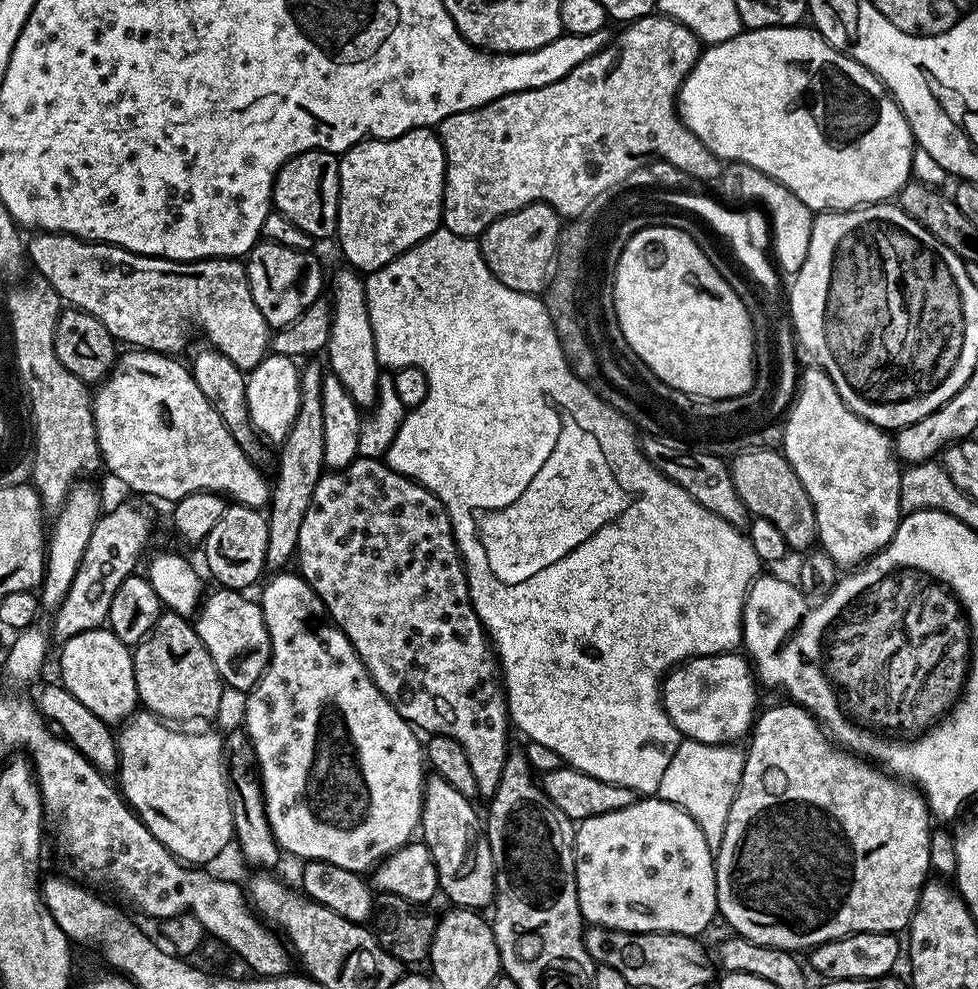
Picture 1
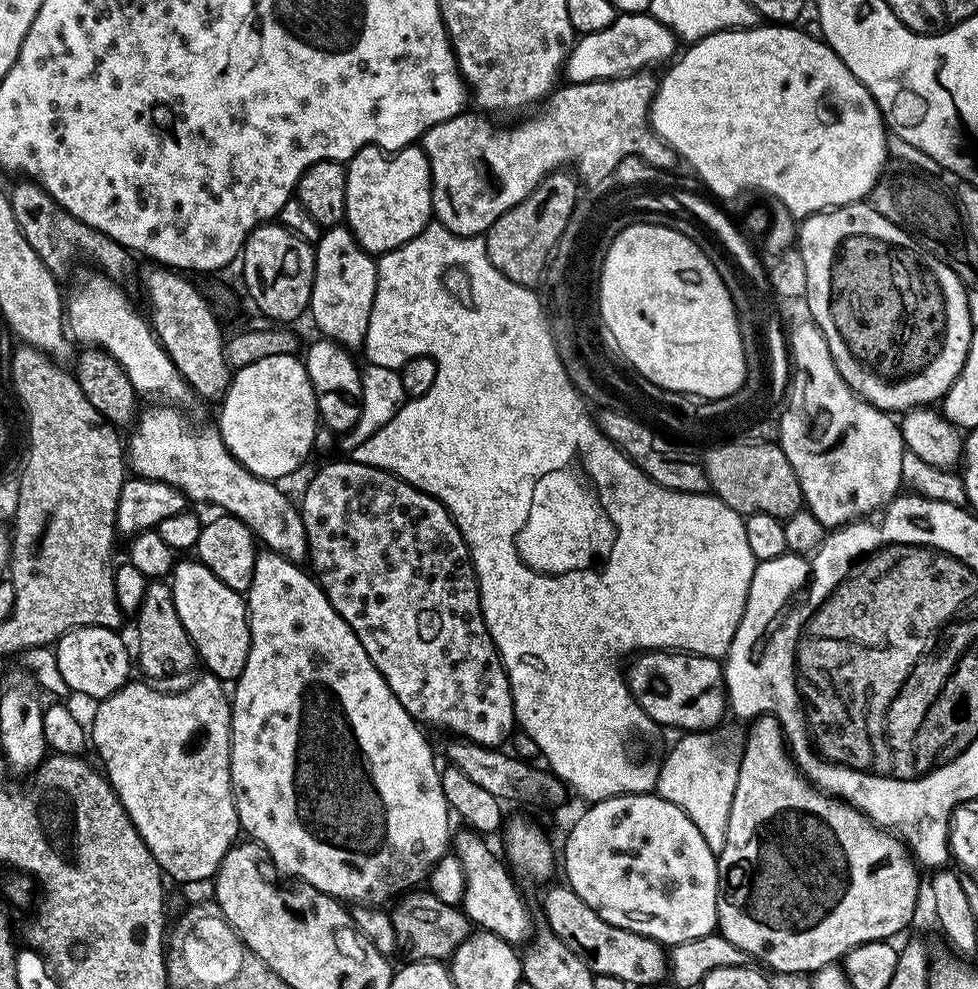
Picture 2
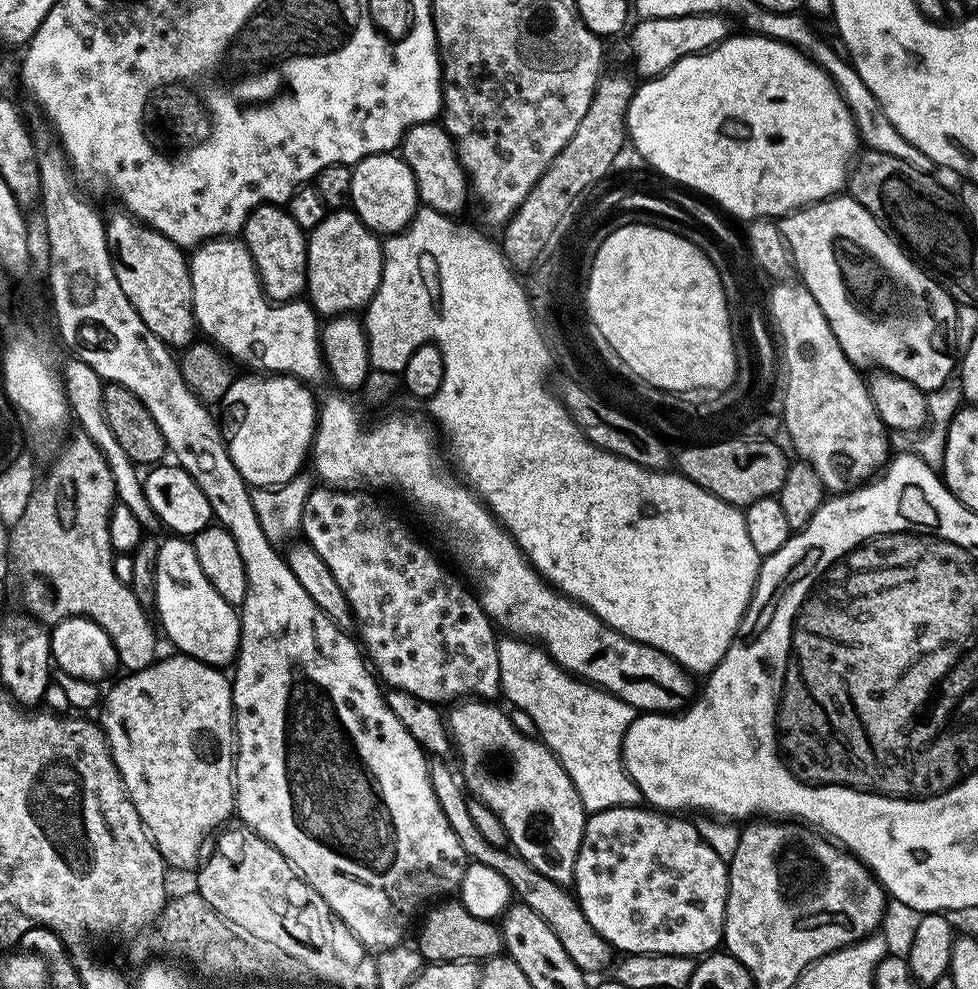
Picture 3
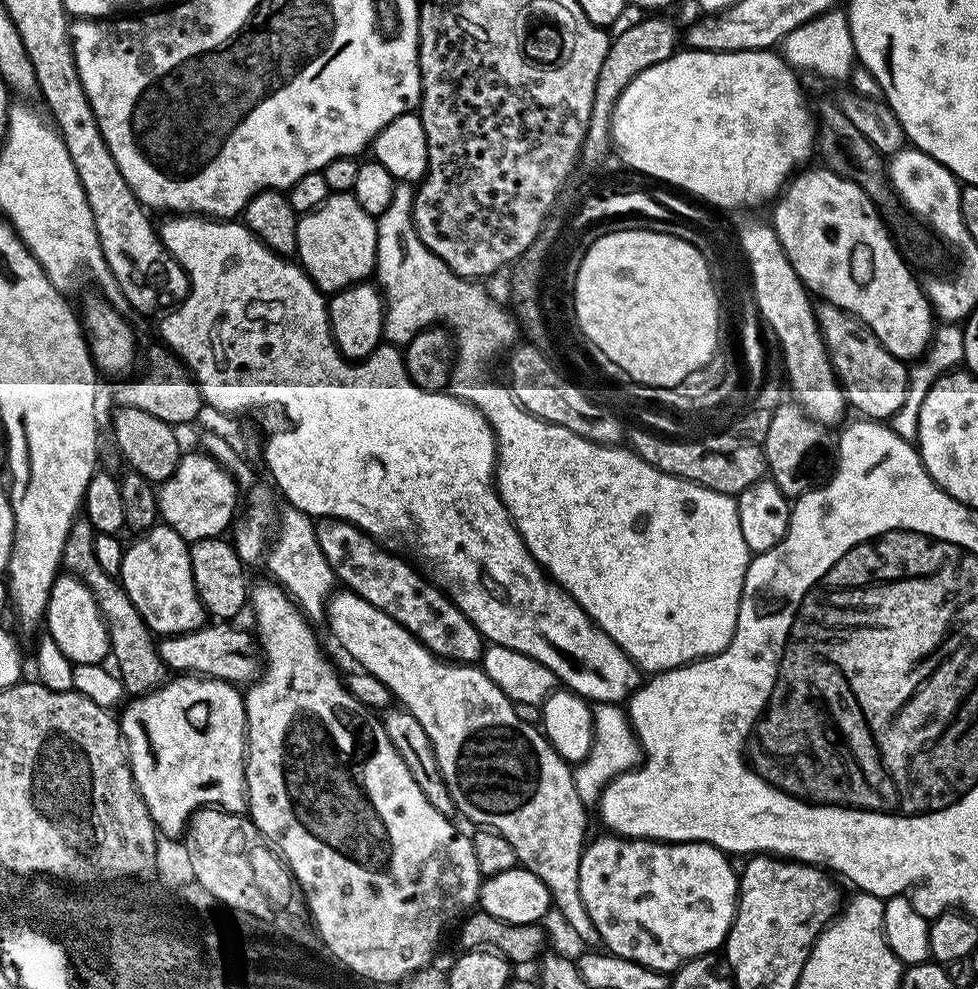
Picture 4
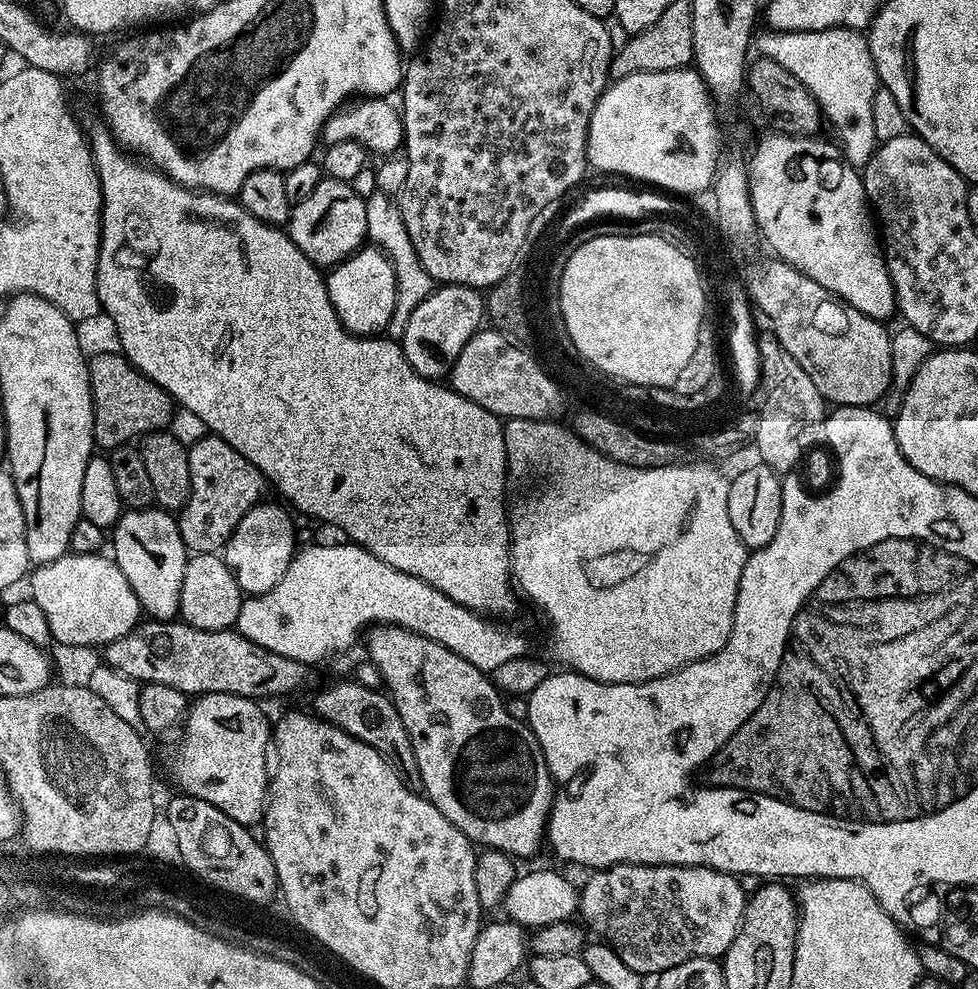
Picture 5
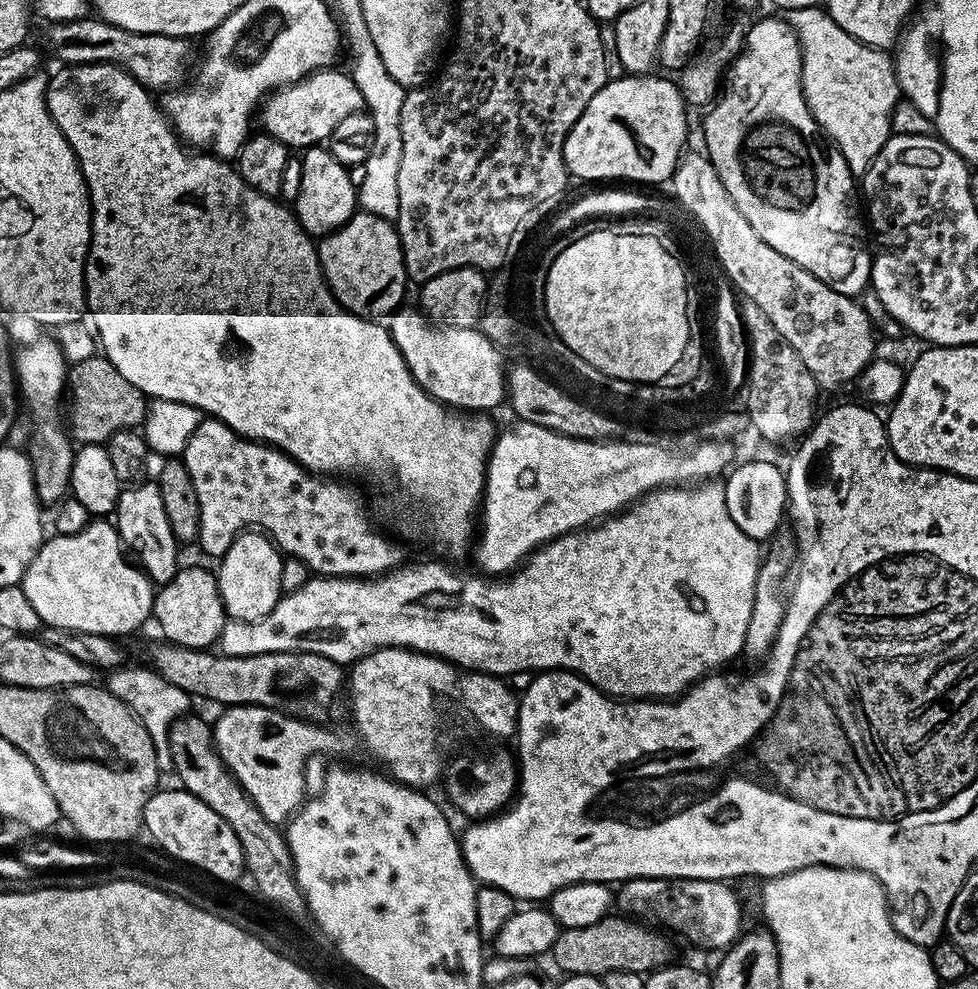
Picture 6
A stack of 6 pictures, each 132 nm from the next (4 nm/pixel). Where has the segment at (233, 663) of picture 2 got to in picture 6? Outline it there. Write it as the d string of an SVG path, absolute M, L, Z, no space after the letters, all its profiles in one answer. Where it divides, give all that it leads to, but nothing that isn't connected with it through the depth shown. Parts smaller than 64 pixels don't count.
M137 482L125 487L116 503L114 523L120 533L121 545L131 553L153 585L163 586L175 578L178 571L178 541L170 530L170 518L166 518L166 506L162 506L162 494L155 482Z

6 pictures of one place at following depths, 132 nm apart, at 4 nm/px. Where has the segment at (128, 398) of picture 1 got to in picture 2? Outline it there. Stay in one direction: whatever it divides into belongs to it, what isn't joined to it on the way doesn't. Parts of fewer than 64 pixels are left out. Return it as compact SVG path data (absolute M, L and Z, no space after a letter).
M156 406L137 415L131 425L132 437L126 440L126 460L137 477L142 480L157 480L174 486L183 492L189 501L197 500L200 504L213 504L221 513L236 516L252 531L253 536L267 551L277 552L292 564L303 565L308 559L306 526L300 517L300 509L279 487L279 483L264 480L250 473L232 456L223 444L220 433L215 427L199 428L187 420L185 413L175 406Z

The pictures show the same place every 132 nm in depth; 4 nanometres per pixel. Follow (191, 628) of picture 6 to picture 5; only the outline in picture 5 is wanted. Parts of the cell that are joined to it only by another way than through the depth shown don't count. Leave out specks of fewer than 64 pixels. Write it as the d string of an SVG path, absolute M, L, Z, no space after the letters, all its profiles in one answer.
M198 552L189 555L182 574L179 619L198 630L226 630L236 623L246 596L236 581L223 555Z

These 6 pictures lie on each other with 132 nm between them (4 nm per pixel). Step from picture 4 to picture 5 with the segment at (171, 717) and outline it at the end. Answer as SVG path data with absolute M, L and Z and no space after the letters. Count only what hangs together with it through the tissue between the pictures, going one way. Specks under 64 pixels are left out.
M206 692L202 696L195 697L195 699L191 701L186 713L186 719L182 724L182 729L184 728L184 741L180 744L180 753L177 754L176 761L172 764L172 776L180 783L179 791L181 793L210 802L210 806L222 810L230 818L234 818L234 822L245 826L253 826L252 824L259 825L261 821L263 821L268 786L270 783L270 720L268 724L267 718L264 717L263 710L256 704L259 703L257 703L255 699L246 696L235 696L229 692Z

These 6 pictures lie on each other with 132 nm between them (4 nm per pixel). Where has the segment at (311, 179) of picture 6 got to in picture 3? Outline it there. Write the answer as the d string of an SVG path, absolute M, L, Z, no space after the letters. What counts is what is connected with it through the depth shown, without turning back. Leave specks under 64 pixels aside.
M332 210L329 211L326 218L322 218L322 222L318 222L318 226L314 226L312 232L307 233L307 238L308 287L306 289L306 299L316 311L317 317L346 316L367 309L368 304L378 290L380 279L382 278L384 249L381 237L377 233L371 232L362 222L362 218L358 218L356 212L351 210Z

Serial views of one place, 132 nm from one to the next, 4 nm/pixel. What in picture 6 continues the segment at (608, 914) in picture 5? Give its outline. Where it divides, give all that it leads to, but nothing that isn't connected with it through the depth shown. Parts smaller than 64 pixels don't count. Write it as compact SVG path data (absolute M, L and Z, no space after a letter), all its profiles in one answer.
M640 876L636 880L623 881L619 888L614 896L614 904L621 913L637 921L659 926L673 937L681 936L686 943L696 948L727 950L741 935L740 900L731 883L722 880L669 880L663 876Z

